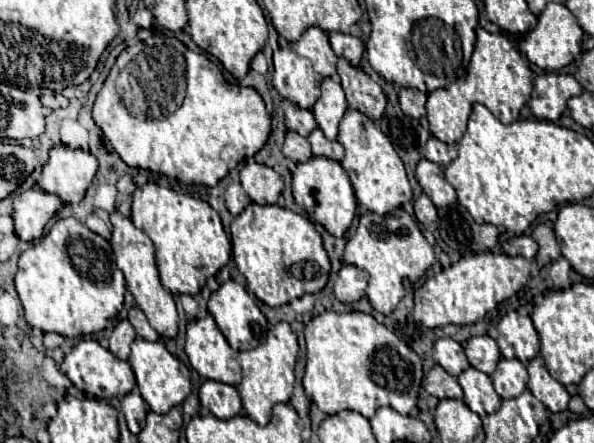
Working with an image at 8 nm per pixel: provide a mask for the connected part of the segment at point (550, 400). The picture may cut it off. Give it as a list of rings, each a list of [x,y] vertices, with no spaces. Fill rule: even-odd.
[[[538,355],[534,357],[530,363],[528,363],[528,375],[530,375],[530,381],[528,381],[528,389],[532,391],[532,395],[542,401],[552,413],[560,413],[564,409],[568,409],[568,401],[570,401],[570,395],[566,391],[566,387],[552,379],[550,373],[546,371],[546,365],[544,365],[544,359]]]

